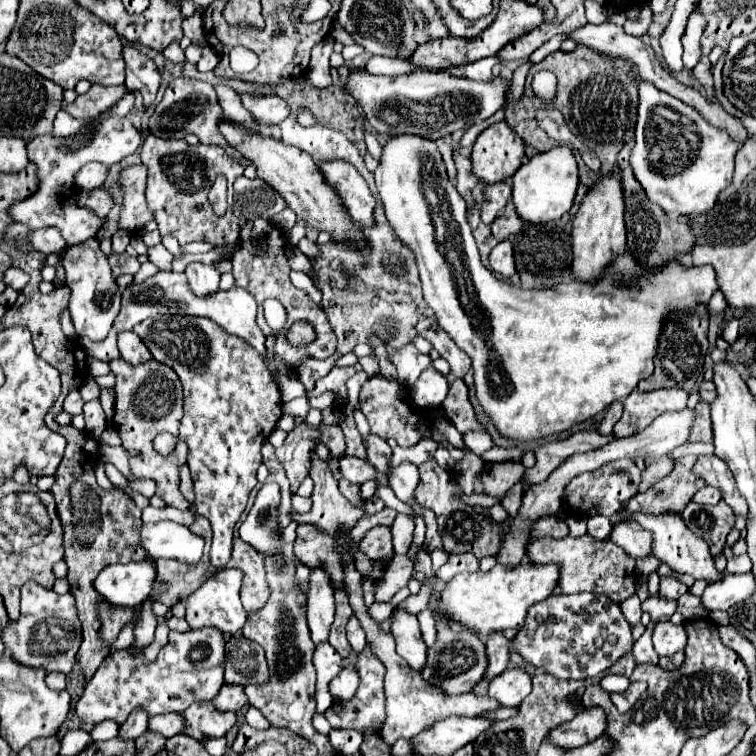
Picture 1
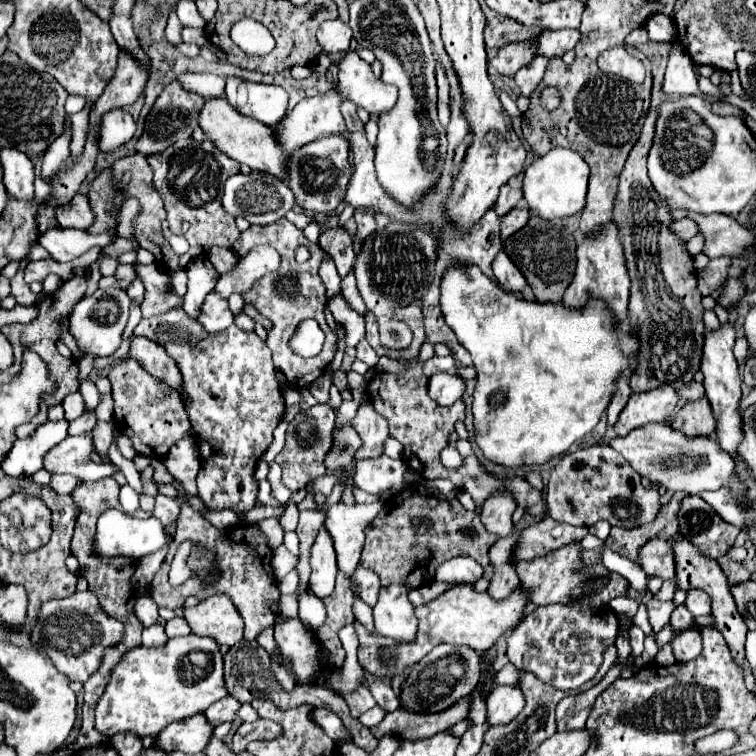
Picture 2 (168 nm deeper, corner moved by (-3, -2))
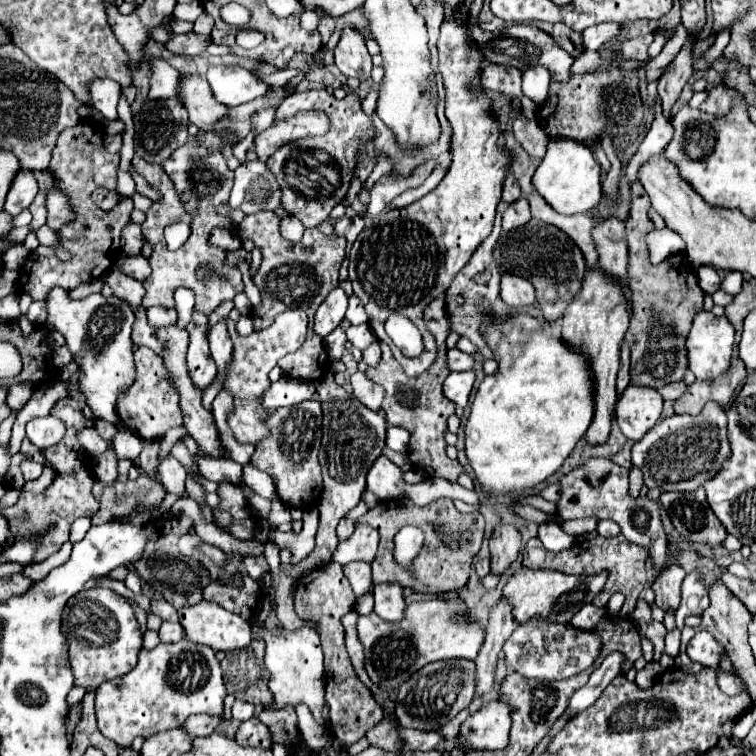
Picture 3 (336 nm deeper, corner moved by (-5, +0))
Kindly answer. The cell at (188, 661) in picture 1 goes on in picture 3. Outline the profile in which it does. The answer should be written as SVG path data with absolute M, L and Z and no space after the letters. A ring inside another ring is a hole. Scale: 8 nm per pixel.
M188 639L178 643L160 643L152 651L142 649L138 667L124 677L102 683L96 691L96 717L98 729L104 737L112 739L118 747L130 747L134 737L148 739L160 731L180 727L188 715L206 713L222 717L226 687L220 663L210 647L194 645ZM168 667L168 675L162 671ZM168 677L168 681L166 681Z

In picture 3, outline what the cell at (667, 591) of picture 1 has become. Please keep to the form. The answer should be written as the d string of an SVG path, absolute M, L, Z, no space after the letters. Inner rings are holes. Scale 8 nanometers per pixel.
M650 621L648 631L646 631L646 639L650 639L654 645L654 663L658 663L664 653L664 637L666 637L664 625L658 621Z

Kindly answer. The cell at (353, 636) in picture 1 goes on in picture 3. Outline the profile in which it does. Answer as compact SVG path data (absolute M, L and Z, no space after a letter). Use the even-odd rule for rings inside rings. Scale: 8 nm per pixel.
M414 601L406 607L404 619L392 623L380 619L374 611L358 619L358 639L364 647L364 667L372 683L386 689L398 689L418 669L440 659L476 659L484 631L478 623L470 621L470 627L454 627L450 623L450 611L436 601Z

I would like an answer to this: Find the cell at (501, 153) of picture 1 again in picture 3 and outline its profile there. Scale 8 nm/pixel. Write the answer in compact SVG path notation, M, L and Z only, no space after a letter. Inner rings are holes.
M458 7L454 15L454 21L446 19L442 23L438 39L438 69L446 89L446 117L454 131L450 141L452 165L438 187L420 201L402 209L384 211L374 221L368 221L352 245L348 265L348 279L354 287L354 295L364 303L372 333L378 341L392 347L394 357L408 377L420 375L436 359L436 339L424 325L424 309L432 299L446 293L458 271L492 233L496 205L502 195L502 179L512 163L512 155L496 145L502 133L494 113L490 113L492 101L486 95L478 95L478 91L470 95L468 89L468 85L478 83L480 65L486 63L480 51L468 45L468 7ZM392 313L406 315L422 331L426 349L420 357L404 357L392 339L386 337L384 323Z

